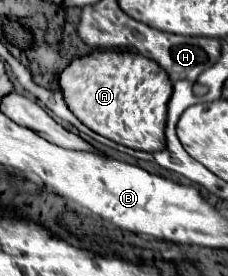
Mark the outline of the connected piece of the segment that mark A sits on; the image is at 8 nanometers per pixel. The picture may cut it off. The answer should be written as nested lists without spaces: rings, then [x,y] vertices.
[[[94,51],[74,59],[60,73],[60,87],[68,107],[94,133],[150,153],[166,147],[164,127],[172,83],[156,61],[130,51]]]

